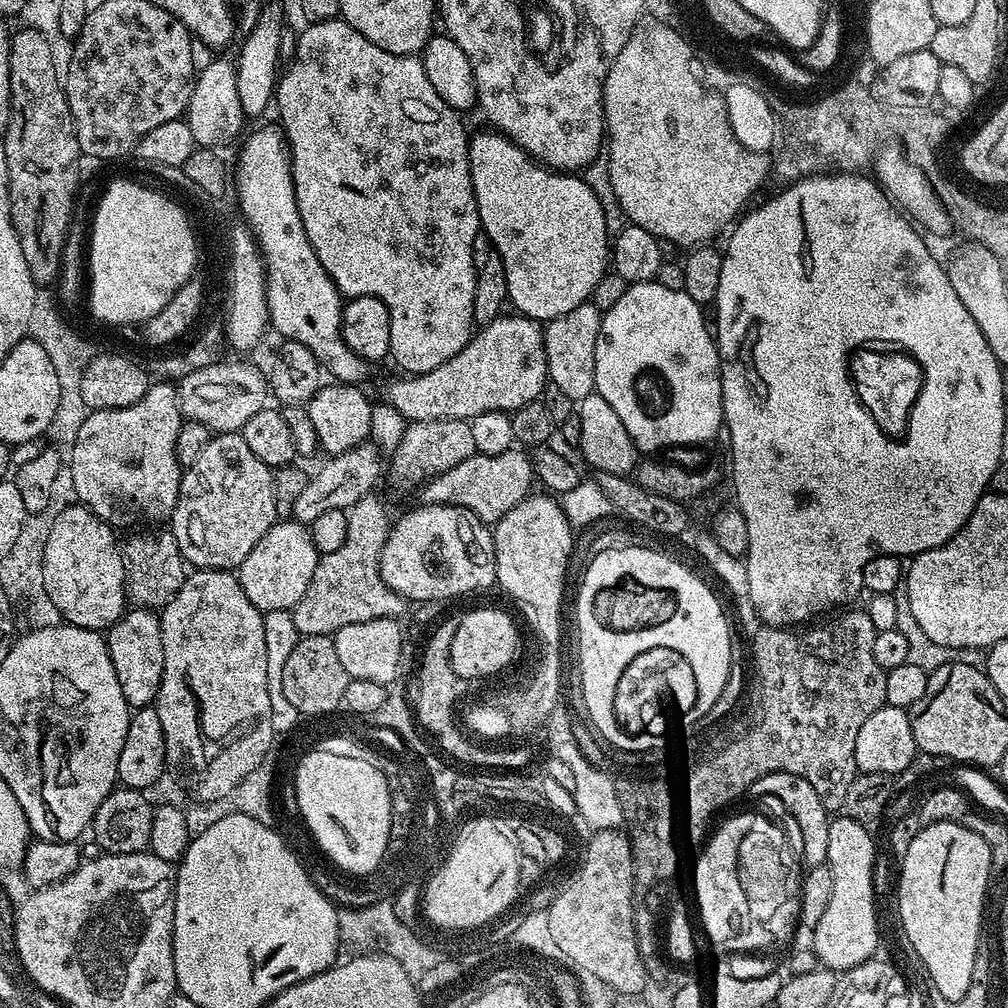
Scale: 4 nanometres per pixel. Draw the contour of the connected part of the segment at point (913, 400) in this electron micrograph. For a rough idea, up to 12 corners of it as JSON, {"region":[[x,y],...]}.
{"region":[[868,336],[864,369],[848,379],[860,412],[916,424],[928,364],[916,352],[880,356]]}

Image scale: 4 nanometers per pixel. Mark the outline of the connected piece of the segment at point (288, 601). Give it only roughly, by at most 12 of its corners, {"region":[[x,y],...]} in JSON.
{"region":[[280,518],[238,569],[258,611],[291,610],[306,594],[312,533]]}

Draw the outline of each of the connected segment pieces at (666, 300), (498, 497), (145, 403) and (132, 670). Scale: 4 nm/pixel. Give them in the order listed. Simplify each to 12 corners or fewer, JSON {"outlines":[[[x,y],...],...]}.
{"outlines":[[[629,284],[596,390],[644,454],[721,435],[720,349],[684,291]],[[529,453],[475,454],[419,489],[495,525],[533,491]],[[180,399],[89,411],[77,501],[116,530],[171,521]],[[129,607],[107,629],[129,709],[149,707],[164,669],[159,615]]]}

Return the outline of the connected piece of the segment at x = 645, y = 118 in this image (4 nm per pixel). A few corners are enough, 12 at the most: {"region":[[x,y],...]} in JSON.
{"region":[[644,22],[604,79],[631,223],[683,250],[745,211],[736,140],[693,47]]}

